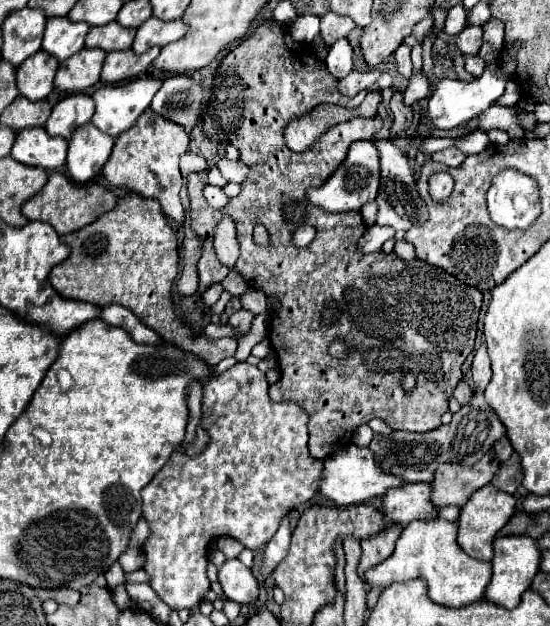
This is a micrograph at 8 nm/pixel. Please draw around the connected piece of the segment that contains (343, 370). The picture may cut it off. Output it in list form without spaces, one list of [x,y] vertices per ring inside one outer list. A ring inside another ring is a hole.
[[[265,19],[255,29],[255,33],[233,47],[217,67],[207,107],[241,107],[241,119],[237,119],[237,127],[233,127],[233,135],[229,135],[227,143],[239,149],[239,161],[249,167],[249,175],[241,183],[241,193],[229,199],[227,207],[223,209],[213,209],[207,205],[203,197],[203,183],[201,179],[195,179],[195,173],[187,177],[191,229],[201,237],[203,247],[201,259],[197,263],[199,289],[195,295],[181,299],[179,309],[187,315],[195,307],[199,297],[209,289],[209,285],[221,283],[229,275],[231,269],[221,265],[213,251],[213,237],[219,215],[231,215],[237,223],[237,241],[241,249],[233,271],[243,275],[249,287],[259,289],[267,297],[281,303],[281,307],[273,309],[269,315],[269,341],[277,353],[277,365],[281,371],[281,379],[269,387],[269,397],[271,401],[295,401],[309,413],[309,453],[315,459],[325,459],[337,449],[347,447],[353,439],[355,429],[375,417],[381,417],[391,429],[405,431],[431,431],[441,425],[441,415],[447,411],[447,401],[461,381],[461,365],[473,351],[483,295],[479,289],[461,283],[453,275],[425,261],[413,259],[411,263],[405,263],[397,259],[395,253],[385,255],[381,251],[363,255],[357,247],[357,241],[365,231],[365,223],[359,211],[329,215],[327,211],[307,203],[305,191],[311,187],[311,183],[323,183],[345,159],[347,149],[353,141],[373,139],[381,129],[381,119],[357,117],[331,127],[315,141],[311,149],[303,153],[287,149],[287,145],[283,143],[283,125],[287,125],[293,117],[307,113],[319,103],[355,107],[367,95],[365,89],[355,97],[339,93],[339,79],[335,79],[327,71],[325,63],[315,57],[315,51],[309,43],[297,43],[289,31],[291,27],[285,29],[281,23]],[[257,223],[265,225],[267,233],[271,235],[271,241],[267,245],[257,245],[253,241],[253,227]],[[299,225],[313,225],[317,229],[315,239],[305,249],[297,249],[291,243],[291,233]],[[335,339],[347,343],[351,355],[343,359],[329,355],[329,345]]]

